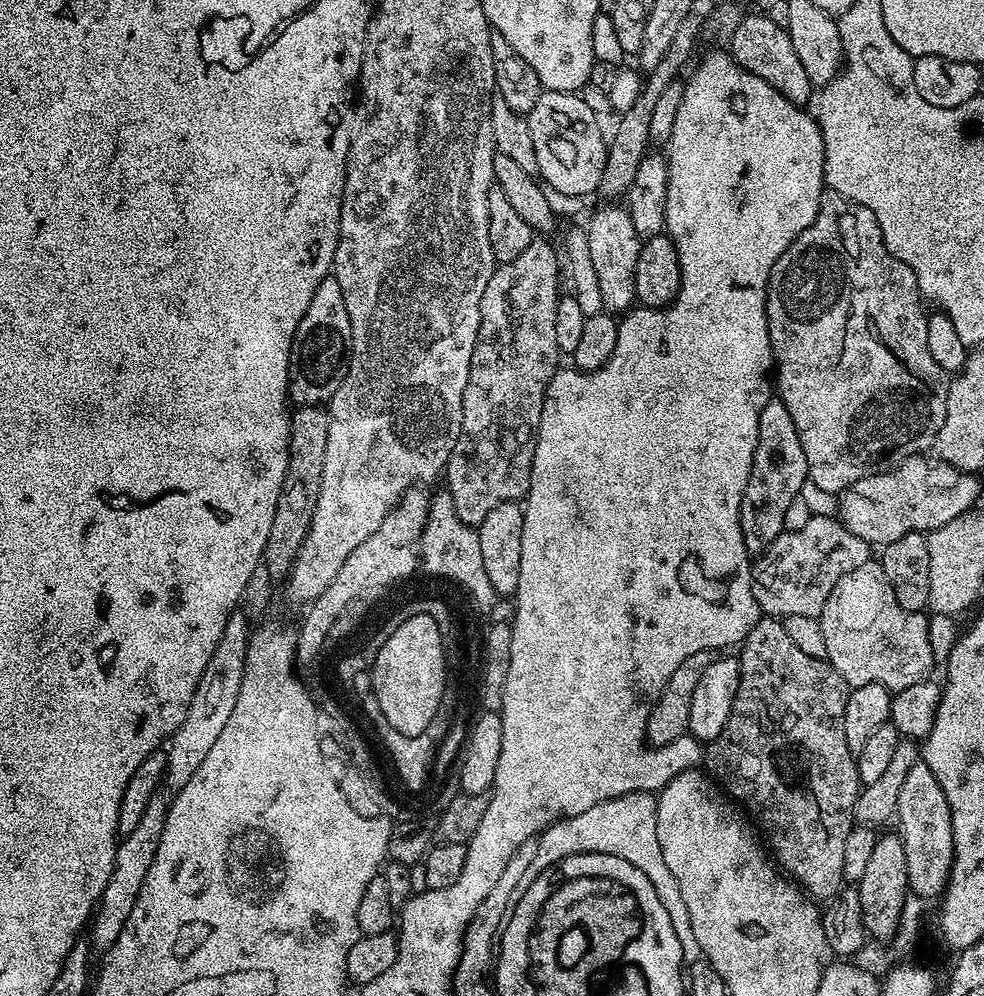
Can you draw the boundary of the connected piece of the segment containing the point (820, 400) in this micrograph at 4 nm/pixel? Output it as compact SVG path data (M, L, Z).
M824 191L818 206L818 214L812 225L802 230L802 234L798 234L798 238L790 242L782 258L774 262L768 275L768 289L764 303L768 337L772 347L774 384L778 389L778 398L786 406L786 410L790 410L790 418L794 418L794 430L798 430L798 442L802 442L802 451L806 453L808 479L814 482L814 486L839 494L862 478L872 476L876 472L887 472L888 469L902 463L907 456L918 456L925 450L931 449L932 440L946 418L946 398L950 380L938 366L938 362L934 362L928 349L926 342L928 316L923 306L925 307L914 270L910 270L906 262L898 262L898 258L888 253L882 238L882 230L878 226L878 218L874 218L874 214L866 210L866 206L858 206L837 192Z

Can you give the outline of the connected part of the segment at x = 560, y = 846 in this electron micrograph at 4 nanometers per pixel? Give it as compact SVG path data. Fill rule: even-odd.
M631 792L618 798L610 798L606 802L598 802L598 806L590 806L590 810L582 810L582 814L565 816L548 825L535 839L538 851L531 865L523 872L518 886L512 895L513 901L520 900L522 894L542 874L542 870L550 870L558 862L578 854L610 854L630 862L630 866L638 866L646 878L650 878L650 886L654 886L654 894L666 906L666 914L670 914L670 922L674 925L674 934L678 934L678 943L682 945L685 965L691 966L695 960L701 959L698 938L694 938L694 926L690 926L690 910L686 910L686 902L682 898L682 890L678 890L678 878L670 874L670 866L666 866L666 858L662 858L662 846L658 846L658 822L656 821L656 796L650 792Z

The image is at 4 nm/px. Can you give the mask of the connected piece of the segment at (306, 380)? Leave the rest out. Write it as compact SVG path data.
M329 274L318 282L318 290L314 290L314 298L310 298L310 306L306 306L302 322L298 322L298 330L294 330L288 359L289 401L296 406L327 405L338 386L342 386L351 352L350 313L342 299L342 286L338 286L336 277Z

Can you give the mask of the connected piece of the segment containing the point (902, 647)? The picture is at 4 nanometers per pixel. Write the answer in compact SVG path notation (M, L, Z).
M869 560L863 563L858 570L852 570L850 574L843 575L838 580L838 584L834 586L834 590L830 590L830 598L826 598L826 606L820 611L818 617L822 626L822 633L826 644L826 659L834 670L838 670L838 674L848 684L849 689L858 686L870 686L871 684L881 684L889 693L895 694L905 690L908 686L929 679L930 671L934 668L932 661L932 652L930 646L930 634L928 633L928 619L924 612L911 612L910 610L902 610L902 606L898 606L898 602L894 598L894 590L890 590L888 579L885 571L882 570L879 561Z

